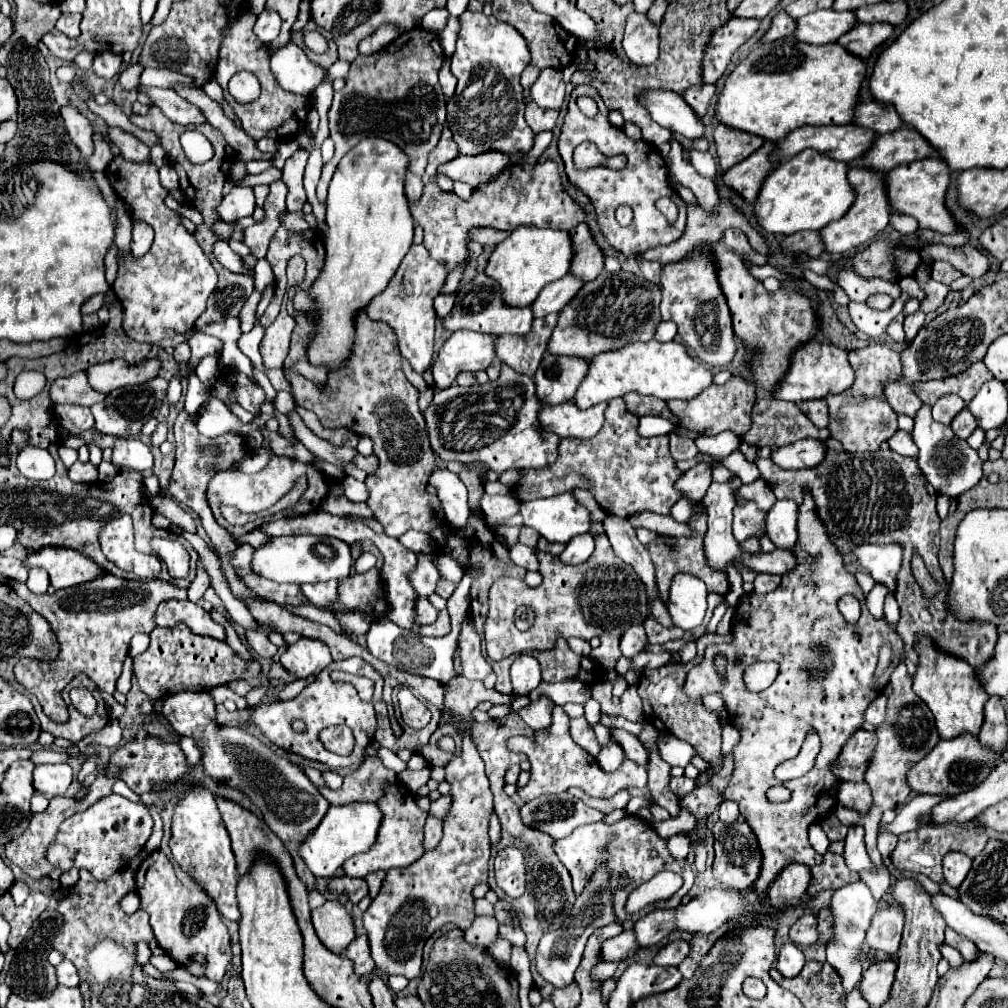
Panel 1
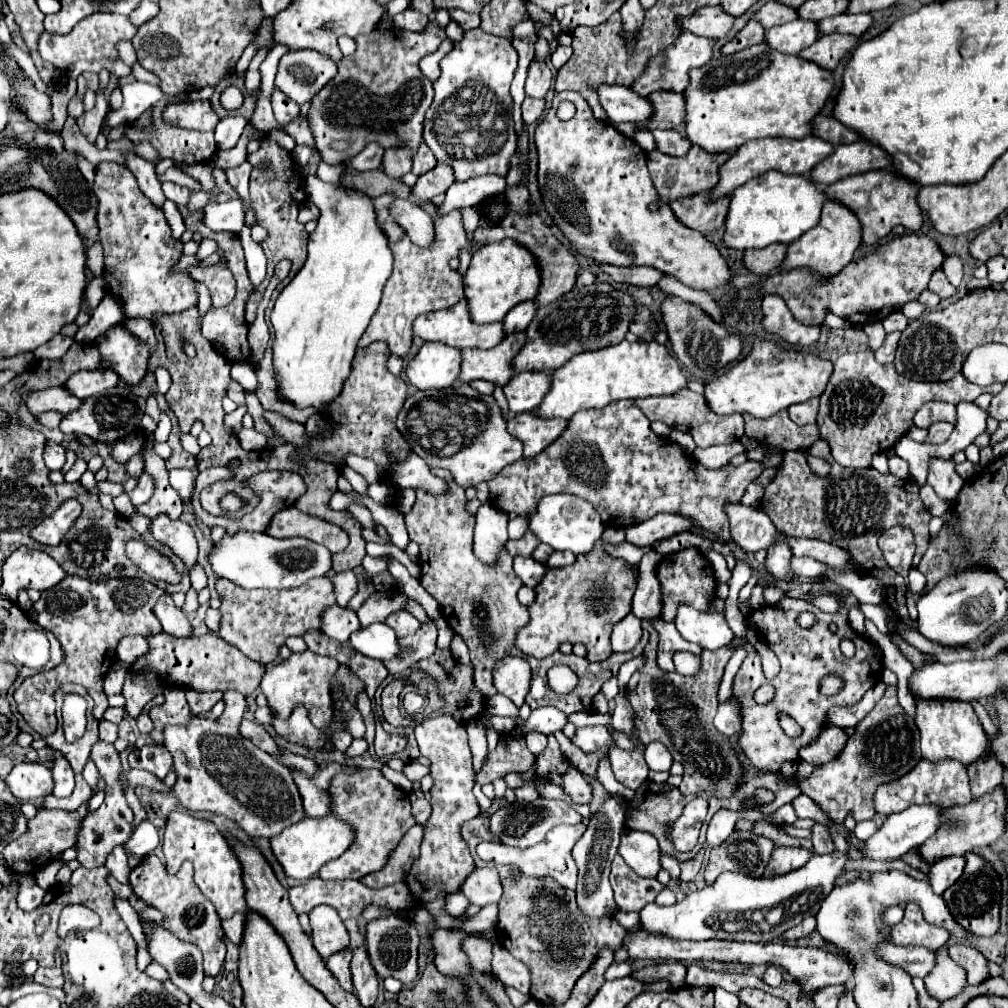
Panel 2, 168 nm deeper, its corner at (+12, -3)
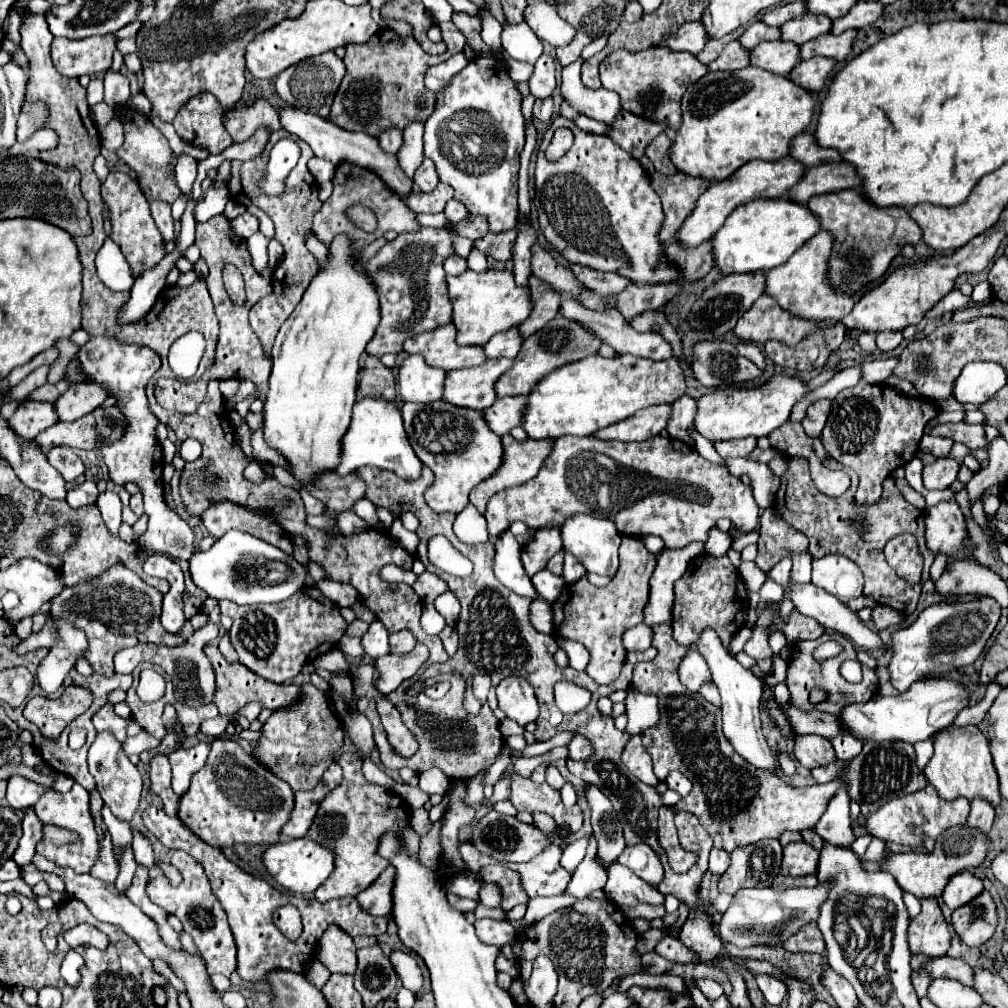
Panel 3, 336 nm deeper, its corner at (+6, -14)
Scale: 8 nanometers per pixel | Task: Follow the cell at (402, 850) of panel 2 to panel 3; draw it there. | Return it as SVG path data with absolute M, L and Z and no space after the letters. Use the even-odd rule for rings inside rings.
M388 867L368 889L364 889L356 901L370 915L388 915L390 913L390 891L392 891L394 871Z

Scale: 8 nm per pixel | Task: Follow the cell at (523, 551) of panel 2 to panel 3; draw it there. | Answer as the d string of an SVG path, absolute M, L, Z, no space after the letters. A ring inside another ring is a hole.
M560 525L554 529L540 527L534 531L532 539L522 547L522 565L526 573L532 577L534 573L542 571L552 555L556 555L562 549L562 537L560 537Z

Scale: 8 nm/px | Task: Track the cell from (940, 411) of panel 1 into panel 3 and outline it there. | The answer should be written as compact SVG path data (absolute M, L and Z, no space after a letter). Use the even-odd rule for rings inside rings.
M944 423L932 429L932 435L948 437L952 441L964 443L968 449L988 449L988 439L982 425L968 425L968 423Z

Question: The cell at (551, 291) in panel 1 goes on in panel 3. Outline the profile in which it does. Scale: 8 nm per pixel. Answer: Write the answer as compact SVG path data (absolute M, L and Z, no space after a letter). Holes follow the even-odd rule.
M508 329L508 331L502 331L498 335L494 335L490 339L490 343L484 345L484 353L488 359L496 359L496 357L508 357L508 359L514 359L522 347L522 335L518 333L518 329Z

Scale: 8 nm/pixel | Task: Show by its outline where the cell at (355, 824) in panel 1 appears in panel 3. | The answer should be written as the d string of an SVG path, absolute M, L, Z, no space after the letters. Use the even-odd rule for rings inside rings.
M308 837L304 839L284 839L270 845L264 855L262 863L266 871L276 879L280 887L296 895L312 895L318 885L322 885L334 869L334 853L328 847L312 843Z

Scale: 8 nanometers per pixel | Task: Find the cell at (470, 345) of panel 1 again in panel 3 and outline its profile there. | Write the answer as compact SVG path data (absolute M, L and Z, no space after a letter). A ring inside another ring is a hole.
M410 355L398 371L400 399L404 403L434 403L442 397L446 371L426 365L420 355Z

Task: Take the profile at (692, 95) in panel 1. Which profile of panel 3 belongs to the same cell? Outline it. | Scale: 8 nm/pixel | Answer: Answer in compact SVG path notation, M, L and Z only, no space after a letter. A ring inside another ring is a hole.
M620 111L618 119L614 119L614 123L610 123L608 137L614 139L634 159L640 159L644 155L646 145L656 135L660 135L664 131L666 131L664 123L654 123L654 121L642 119L638 115L630 115L626 111Z

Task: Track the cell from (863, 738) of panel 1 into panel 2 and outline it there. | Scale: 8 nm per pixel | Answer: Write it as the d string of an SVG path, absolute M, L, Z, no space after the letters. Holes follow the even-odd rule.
M826 726L820 736L808 746L800 750L800 758L812 766L828 764L828 760L834 760L848 740L848 734L838 726Z

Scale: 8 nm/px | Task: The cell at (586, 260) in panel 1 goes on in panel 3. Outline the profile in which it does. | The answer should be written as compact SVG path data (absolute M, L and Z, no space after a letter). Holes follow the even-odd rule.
M534 275L530 277L530 299L534 299L534 311L518 327L518 331L524 339L534 335L536 331L540 331L550 319L556 317L556 313L560 309L558 291L554 291L552 287L548 287L544 281L536 279Z

